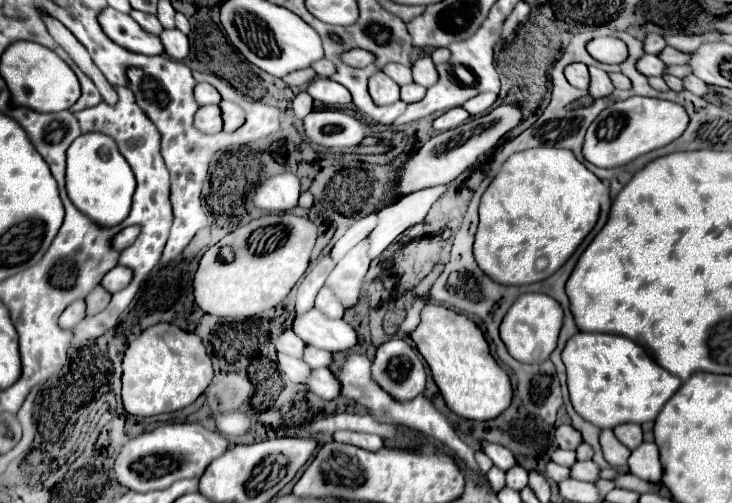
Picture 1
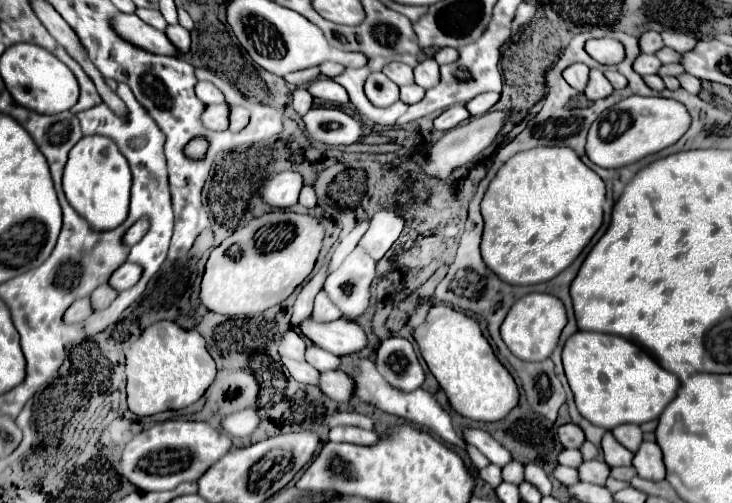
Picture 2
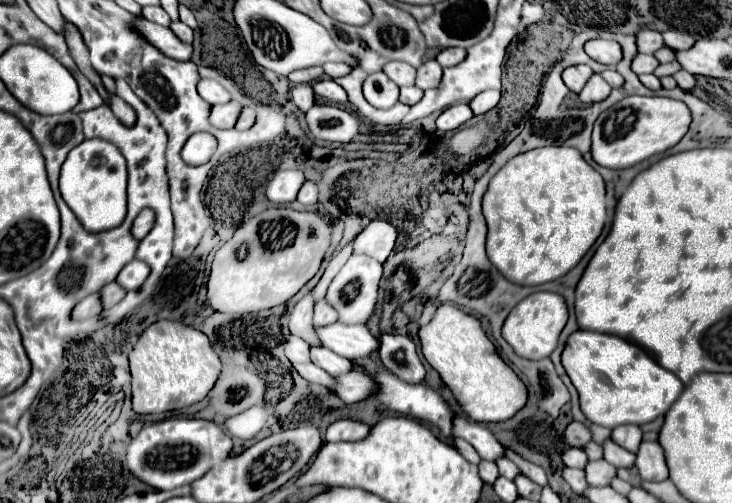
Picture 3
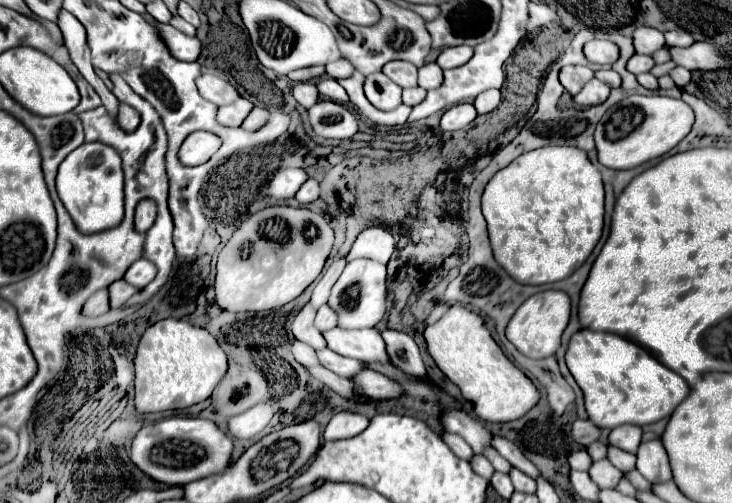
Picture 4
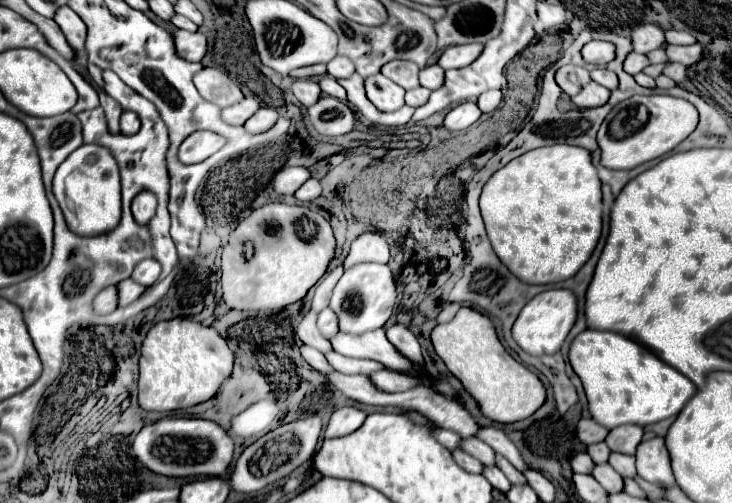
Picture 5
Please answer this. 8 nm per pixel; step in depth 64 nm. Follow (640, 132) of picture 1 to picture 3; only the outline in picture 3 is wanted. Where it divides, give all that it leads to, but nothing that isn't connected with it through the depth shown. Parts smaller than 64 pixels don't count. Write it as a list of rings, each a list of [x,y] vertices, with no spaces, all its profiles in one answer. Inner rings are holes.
[[[626,96],[596,120],[592,132],[592,158],[606,168],[630,168],[650,156],[662,154],[676,146],[692,122],[690,108],[672,98],[660,96]]]

